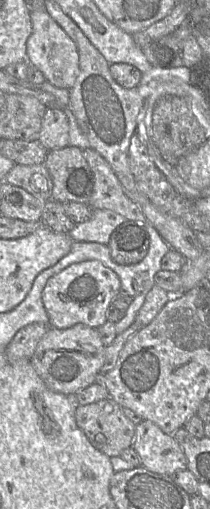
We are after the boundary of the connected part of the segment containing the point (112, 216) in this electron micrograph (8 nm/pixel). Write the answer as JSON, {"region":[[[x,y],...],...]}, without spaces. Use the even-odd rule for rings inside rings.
{"region":[[[93,209],[91,218],[83,223],[76,224],[69,232],[75,242],[96,242],[108,245],[111,234],[127,219],[112,211]]]}

